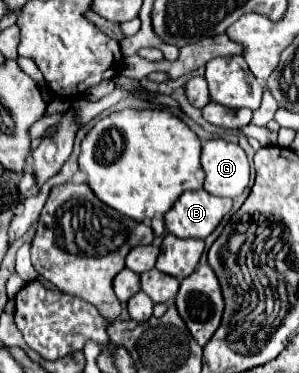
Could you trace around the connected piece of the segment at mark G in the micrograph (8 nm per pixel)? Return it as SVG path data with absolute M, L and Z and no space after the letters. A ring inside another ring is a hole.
M210 139L202 145L202 167L206 171L206 181L204 181L204 189L210 195L218 195L218 197L236 197L240 195L250 181L250 163L248 157L244 153L244 149L236 143L224 141L224 139Z

